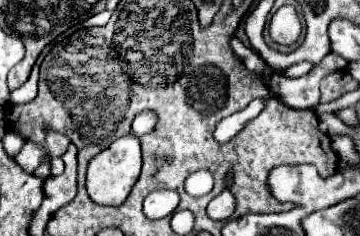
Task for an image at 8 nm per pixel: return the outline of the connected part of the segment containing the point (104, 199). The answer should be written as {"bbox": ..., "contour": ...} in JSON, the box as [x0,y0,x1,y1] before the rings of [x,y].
{"bbox":[87,113,155,205],"contour":[[[151,113],[137,115],[137,117],[133,119],[133,125],[131,125],[131,133],[129,133],[129,135],[125,135],[125,137],[113,141],[105,151],[101,151],[99,155],[95,155],[95,157],[91,159],[91,163],[89,163],[89,167],[87,167],[87,191],[89,191],[89,197],[91,197],[95,203],[99,203],[99,205],[121,205],[121,203],[127,199],[127,195],[129,195],[129,191],[133,189],[135,181],[139,179],[139,171],[141,171],[141,141],[139,141],[139,137],[141,137],[143,133],[149,133],[153,127],[155,127],[155,117],[153,117]]]}

